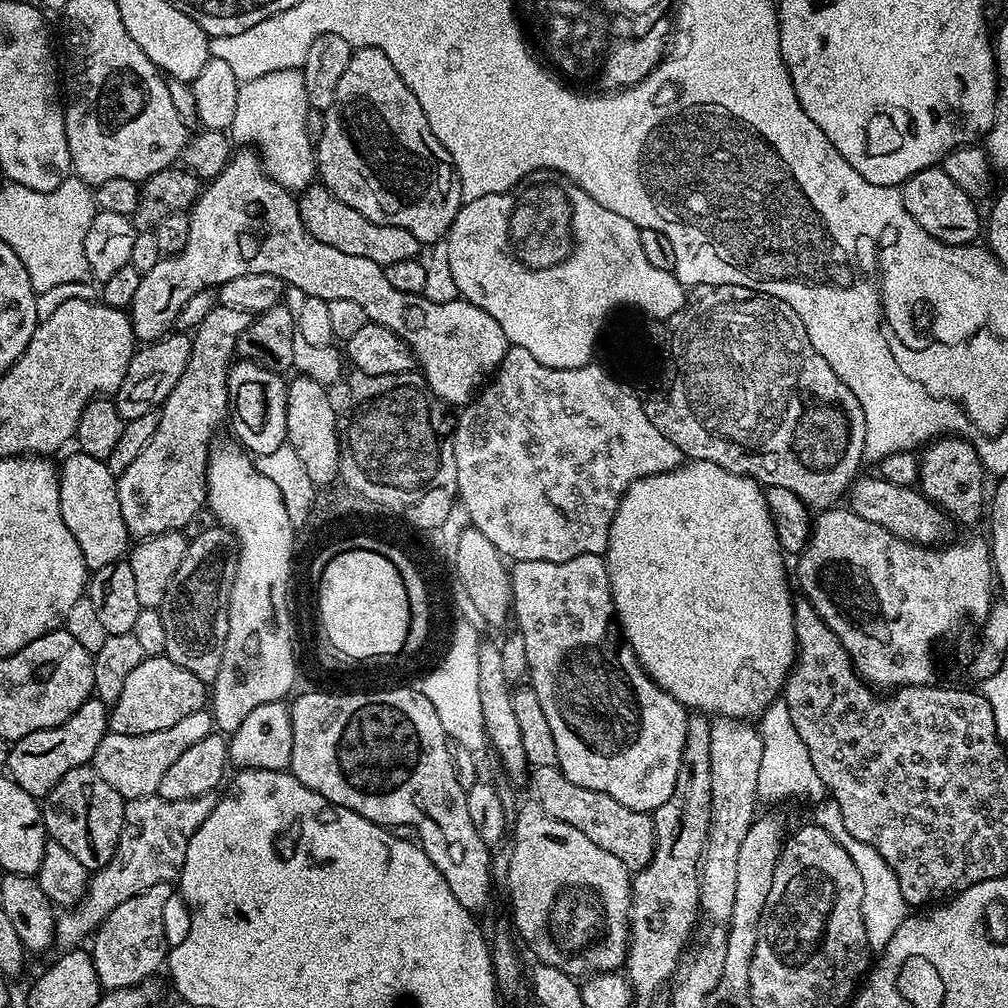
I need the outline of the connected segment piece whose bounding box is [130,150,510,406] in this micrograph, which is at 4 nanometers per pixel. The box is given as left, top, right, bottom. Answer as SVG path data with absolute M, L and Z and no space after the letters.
M236 150L231 153L231 160L224 169L203 185L200 197L188 212L188 221L190 234L186 234L186 246L182 246L180 252L161 258L158 266L143 273L138 282L138 291L134 294L130 309L132 332L137 341L155 342L161 339L175 325L182 306L186 306L186 302L204 288L215 289L230 282L230 278L242 278L242 274L250 274L278 276L285 285L292 287L293 284L304 296L326 301L347 298L349 302L358 302L358 306L366 310L371 323L394 330L398 338L410 345L415 363L432 388L432 393L448 406L463 406L473 399L508 353L510 345L506 334L502 334L502 326L498 326L498 322L494 322L486 310L463 298L439 304L428 301L422 294L402 294L402 290L394 290L394 286L390 286L383 267L370 262L370 258L342 254L342 250L334 250L334 246L318 242L318 238L309 232L298 230L298 204L293 193L269 177L255 151Z

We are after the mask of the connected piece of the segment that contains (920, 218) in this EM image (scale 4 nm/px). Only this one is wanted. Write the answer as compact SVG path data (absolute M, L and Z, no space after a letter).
M937 166L935 168L927 168L922 170L918 174L911 176L909 180L905 180L902 187L900 188L900 193L902 194L902 202L906 206L906 210L910 210L910 218L914 218L914 222L918 222L918 226L922 226L922 230L926 230L926 234L930 234L934 238L938 238L944 244L970 244L973 243L977 238L976 235L981 235L982 232L982 212L976 209L977 201L973 197L968 195L966 190L962 190L962 186L958 186L958 182L952 181L950 174L946 174L943 167Z

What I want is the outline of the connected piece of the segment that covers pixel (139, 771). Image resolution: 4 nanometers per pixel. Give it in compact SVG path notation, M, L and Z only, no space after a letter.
M201 710L182 718L182 722L170 726L170 730L158 730L154 734L114 734L109 732L98 742L98 750L94 750L91 767L102 778L118 790L125 801L137 800L143 796L155 796L158 782L166 775L169 768L185 750L194 746L201 738L206 738L214 730L211 711Z

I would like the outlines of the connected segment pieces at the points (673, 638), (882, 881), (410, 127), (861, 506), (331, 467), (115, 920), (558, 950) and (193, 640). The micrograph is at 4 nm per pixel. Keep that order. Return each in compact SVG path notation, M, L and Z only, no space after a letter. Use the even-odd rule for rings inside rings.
M688 460L681 463L680 467L670 470L669 472L659 472L653 476L643 476L640 480L635 480L633 484L624 491L624 497L620 499L618 510L612 519L610 534L608 535L608 550L606 553L606 563L608 565L608 577L610 578L610 590L612 591L612 610L615 619L618 621L618 627L622 633L623 639L630 645L636 660L644 667L644 672L652 679L653 684L657 684L666 694L670 694L683 704L685 709L691 710L696 714L707 714L709 717L729 716L732 720L751 721L751 716L755 718L763 717L764 711L774 703L775 700L784 691L784 681L788 678L788 673L792 671L792 664L796 660L796 631L794 630L794 595L788 589L788 580L790 584L790 572L784 569L785 553L782 551L779 538L775 534L775 526L772 524L771 514L768 512L767 502L764 500L765 489L757 481L751 480L748 476L739 476L722 466L718 466L709 460Z
M825 798L815 801L814 808L814 822L819 828L826 830L826 834L830 834L830 838L834 838L834 842L838 842L842 850L846 850L846 854L850 854L850 862L854 862L854 866L858 866L858 874L862 874L862 922L866 926L866 942L869 949L883 950L890 938L894 938L894 930L898 930L898 926L902 926L910 916L910 906L902 898L898 878L894 870L886 866L882 854L878 854L874 846L858 842L858 838L854 838L854 834L846 830L846 824L842 822L842 810L838 810L838 802Z
M380 48L353 51L338 82L338 94L324 112L322 138L315 141L314 147L323 187L346 202L350 210L358 210L362 218L386 228L402 226L402 230L410 230L410 234L414 234L414 238L418 238L424 246L432 246L447 237L448 228L462 203L460 176L442 142L434 138L434 130L430 130L430 122L426 122L422 106L418 106L418 98L414 98L406 82L402 82L398 70L394 70L394 62L390 62Z
M878 474L864 475L857 475L846 493L847 507L858 518L874 522L874 526L882 526L890 534L908 540L911 544L940 546L953 539L952 517L944 509L932 503L923 492L915 487L907 488L898 486L894 482L886 482Z
M300 374L295 377L297 380L288 384L288 406L286 408L286 430L287 443L298 454L298 462L306 470L310 482L314 486L332 486L337 483L340 476L340 432L338 424L336 428L336 408L328 401L329 389L320 384L317 380Z
M171 883L150 886L150 890L129 898L122 906L114 906L100 923L91 937L90 951L101 989L113 992L142 984L153 979L159 968L161 971L165 967L170 940L164 937L164 911L172 900L172 892L174 896Z
M525 802L524 805L521 806L520 809L517 810L516 816L514 812L514 823L510 828L510 840L512 836L512 846L510 845L510 853L511 856L509 858L509 878L508 885L506 887L506 894L508 894L509 898L512 899L512 914L510 913L511 923L514 925L515 935L519 937L522 941L524 939L524 944L529 948L530 951L533 952L537 957L535 958L539 963L545 964L546 966L554 966L558 970L562 970L567 974L567 976L571 976L573 978L587 978L589 976L594 976L598 972L614 972L617 971L623 965L624 960L628 956L628 911L632 908L632 882L622 882L622 878L627 878L630 875L628 868L626 866L622 866L622 862L618 862L618 858L614 858L614 854L606 854L606 850L602 850L602 846L594 846L594 842L590 842L590 838L586 838L586 834L582 834L582 830L574 830L574 826L566 826L566 822L558 822L554 818L550 818L550 814L546 814L546 810L542 810L542 806L538 806L537 804L531 802ZM558 886L596 886L596 888L600 888L602 890L602 894L604 894L604 900L606 900L606 906L608 908L582 908L582 904L578 904L578 906L574 906L574 904L568 904L568 908L566 908L566 904L564 904L564 908L560 908L560 906L556 906L552 900L556 900L556 890L558 890Z
M217 526L206 530L206 534L198 534L191 537L186 550L186 558L182 558L182 566L178 566L178 570L174 574L174 578L170 582L170 586L166 590L166 598L160 604L159 610L162 614L162 627L166 630L166 650L164 655L170 658L170 662L178 662L178 666L182 666L182 670L190 670L190 674L194 674L194 678L205 682L211 682L218 678L218 670L222 666L222 650L224 649L224 634L228 631L228 595L232 589L234 582L234 574L236 567L240 561L240 545L236 543L236 535L228 531L223 526Z

